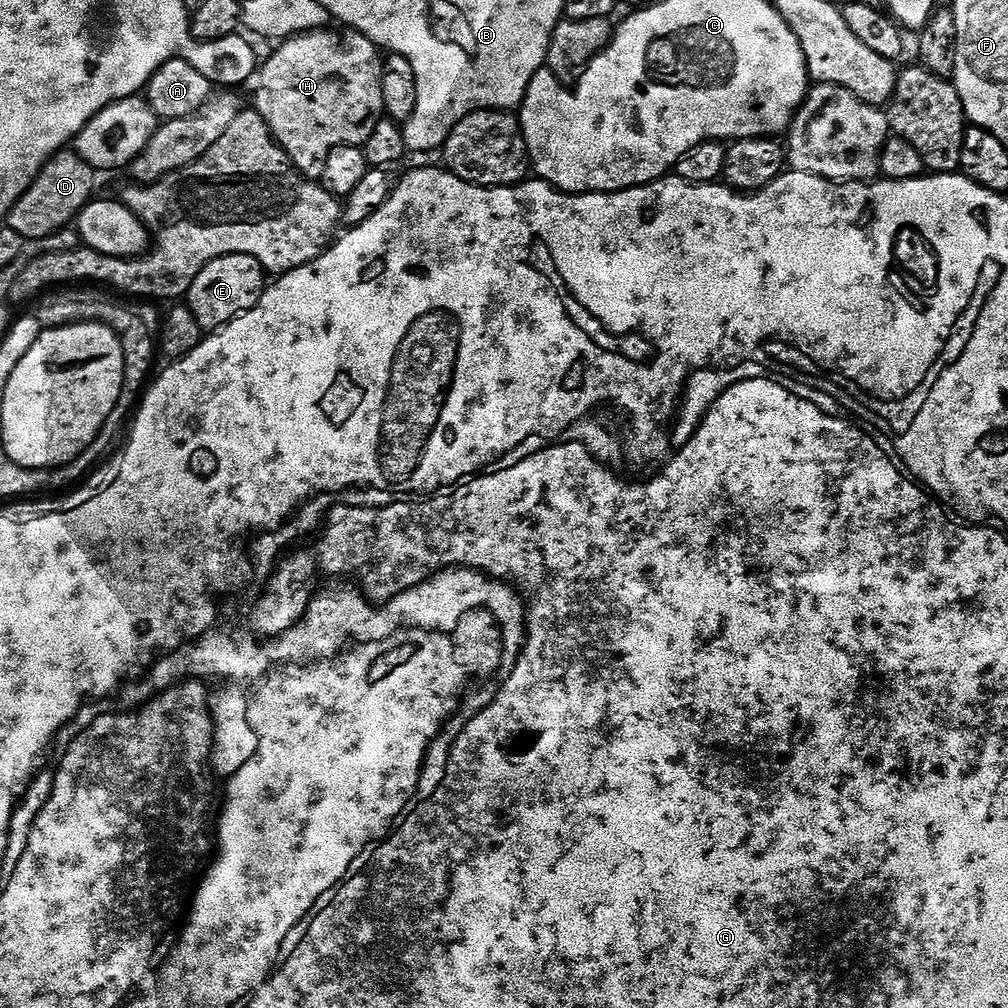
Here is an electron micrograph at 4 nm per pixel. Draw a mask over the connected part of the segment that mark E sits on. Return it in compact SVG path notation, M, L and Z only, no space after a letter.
M223 256L210 262L194 278L186 297L186 307L198 318L198 326L211 334L224 325L249 312L262 298L266 287L266 273L252 256Z

